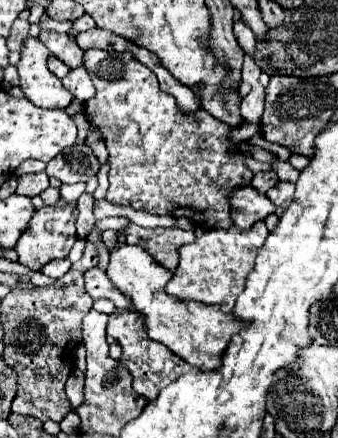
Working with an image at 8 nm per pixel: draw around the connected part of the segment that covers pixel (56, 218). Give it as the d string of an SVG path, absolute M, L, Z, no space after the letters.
M62 184L60 186L60 200L54 206L44 206L40 210L34 212L28 228L24 230L24 234L20 236L18 244L16 244L16 252L18 252L18 262L24 264L30 270L40 270L44 264L56 260L56 258L66 258L70 248L76 242L76 226L74 226L74 208L76 208L76 200L80 198L80 194L86 190L86 184Z

